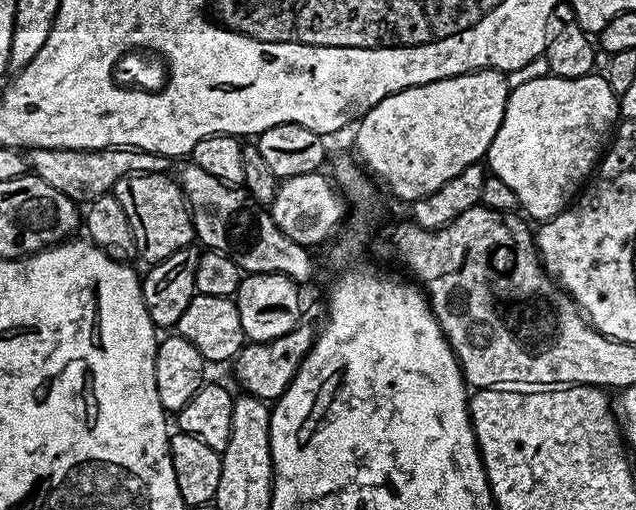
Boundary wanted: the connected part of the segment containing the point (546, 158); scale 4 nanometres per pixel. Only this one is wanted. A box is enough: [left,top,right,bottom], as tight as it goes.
[486,73,620,220]

